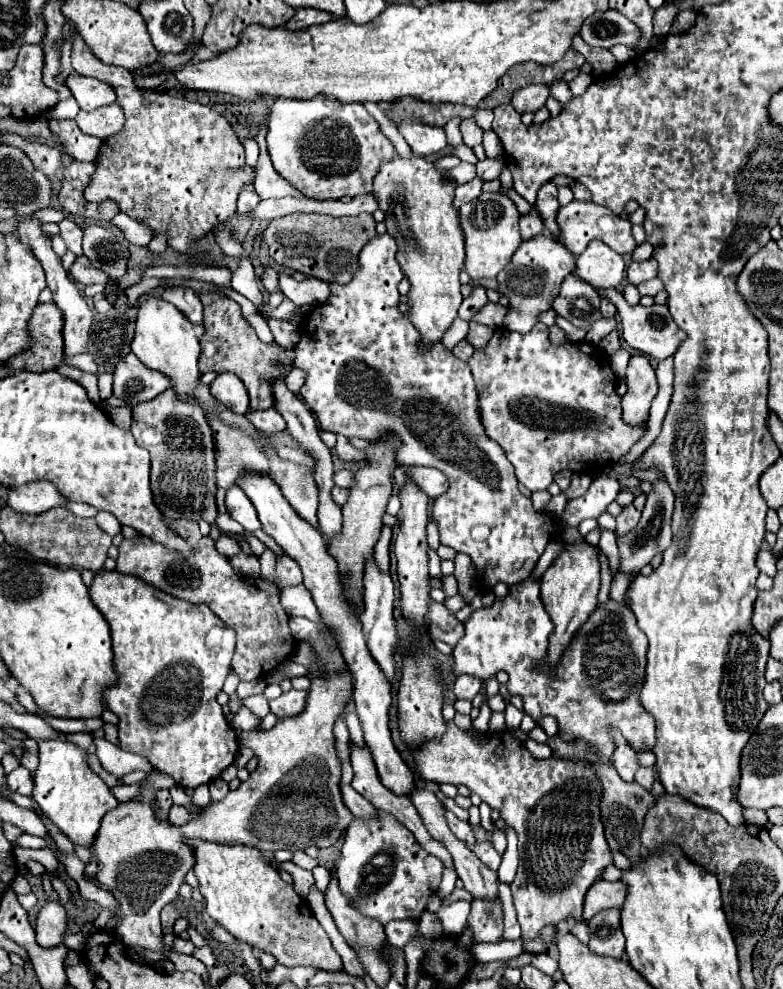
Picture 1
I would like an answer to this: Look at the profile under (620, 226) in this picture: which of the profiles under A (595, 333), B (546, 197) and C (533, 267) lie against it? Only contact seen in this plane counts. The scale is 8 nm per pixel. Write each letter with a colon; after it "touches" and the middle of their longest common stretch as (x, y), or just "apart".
A: apart
B: touches (558, 222)
C: touches (567, 247)

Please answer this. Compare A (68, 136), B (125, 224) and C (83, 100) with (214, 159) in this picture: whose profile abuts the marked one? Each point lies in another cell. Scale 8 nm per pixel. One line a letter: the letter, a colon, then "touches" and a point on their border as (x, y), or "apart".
A: touches (98, 151)
B: touches (138, 221)
C: touches (101, 80)

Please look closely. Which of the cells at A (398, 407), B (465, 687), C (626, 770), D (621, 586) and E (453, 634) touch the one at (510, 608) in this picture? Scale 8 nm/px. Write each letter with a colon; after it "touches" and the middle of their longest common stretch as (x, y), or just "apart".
A: touches (519, 582)
B: touches (470, 675)
C: touches (624, 739)
D: touches (616, 600)
E: touches (462, 636)

